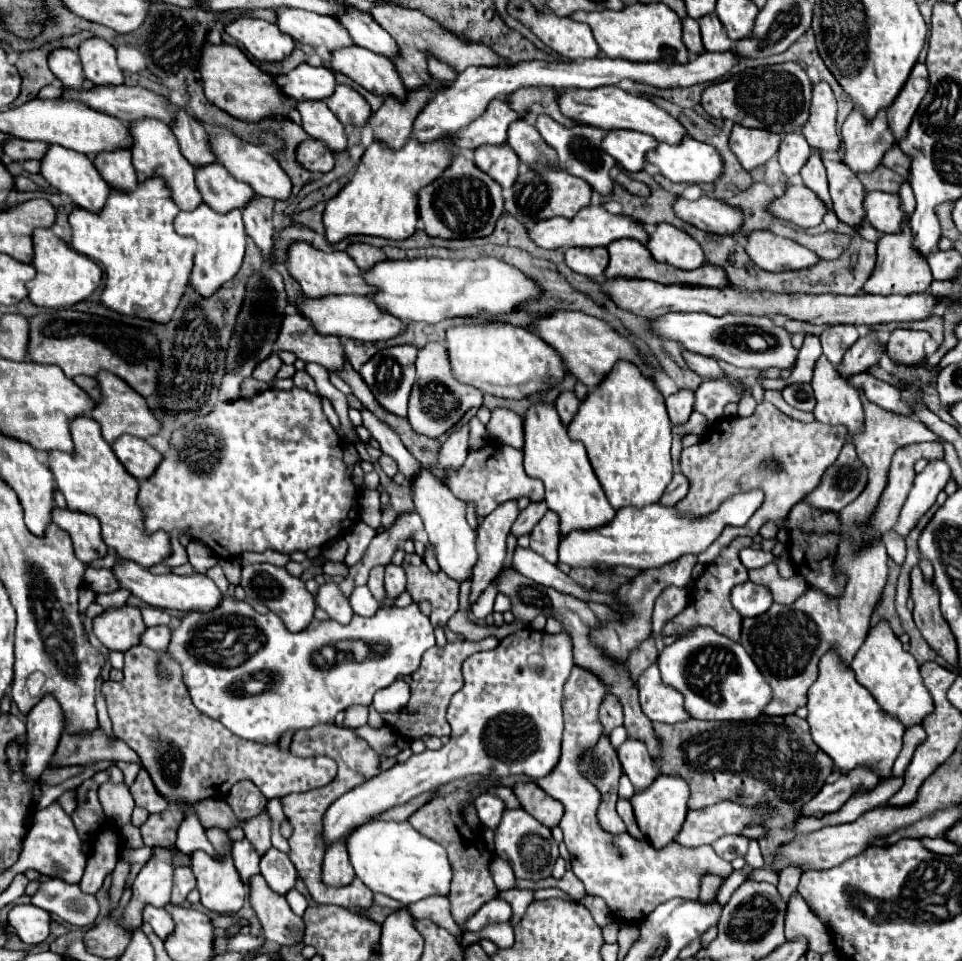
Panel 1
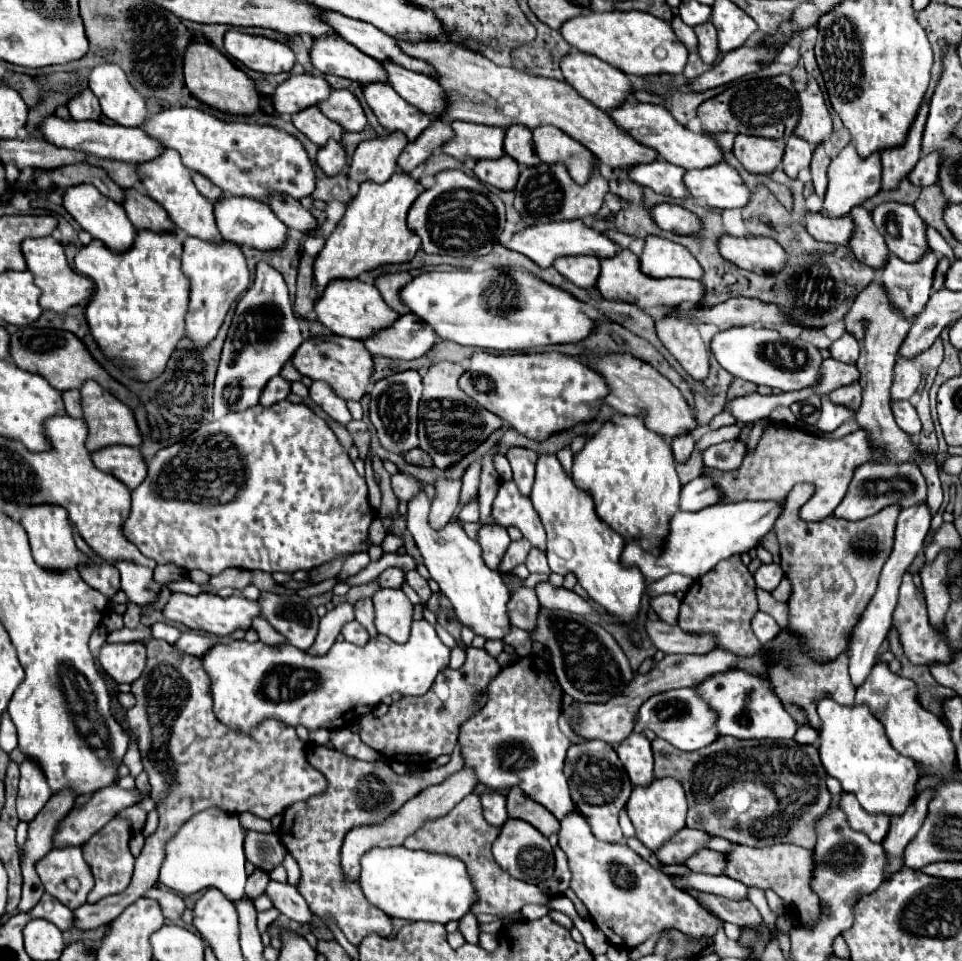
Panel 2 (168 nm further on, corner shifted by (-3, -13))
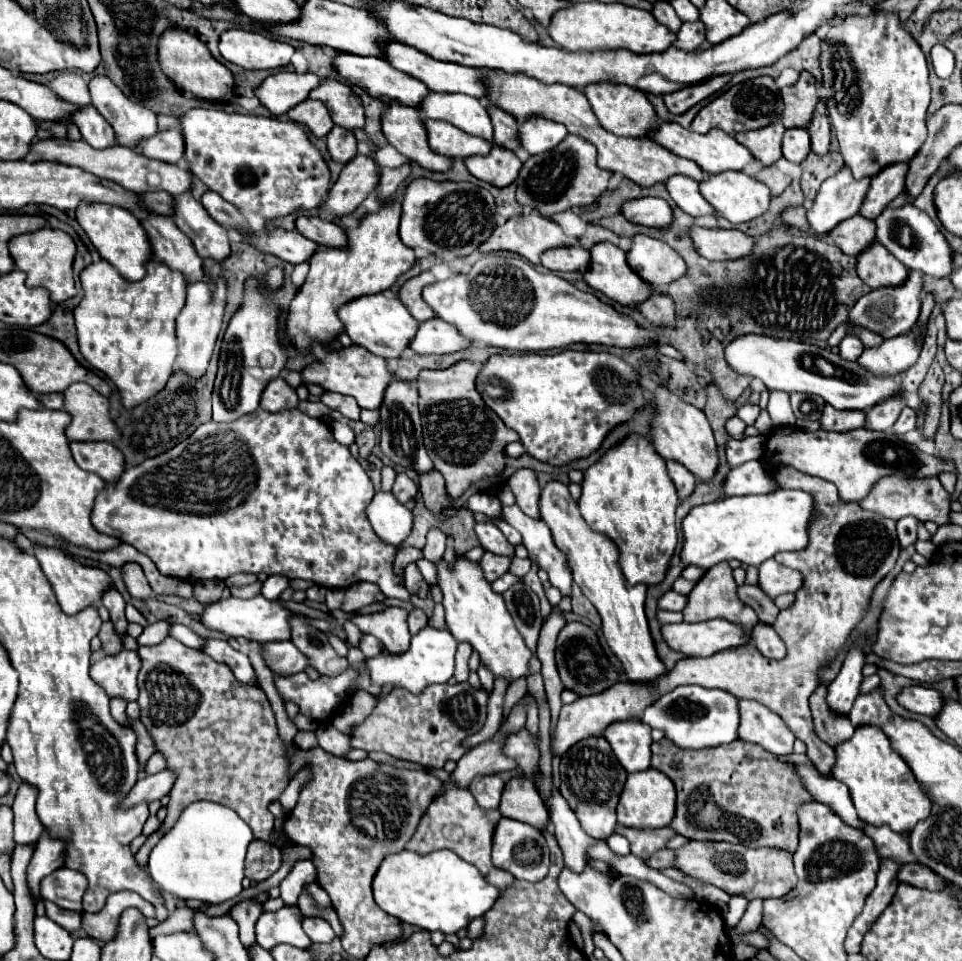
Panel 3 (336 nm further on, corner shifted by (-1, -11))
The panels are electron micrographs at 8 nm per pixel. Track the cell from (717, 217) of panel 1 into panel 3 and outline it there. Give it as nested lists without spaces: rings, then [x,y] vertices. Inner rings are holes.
[[[641,197],[623,205],[623,215],[645,227],[667,227],[673,221],[673,211],[665,199]]]

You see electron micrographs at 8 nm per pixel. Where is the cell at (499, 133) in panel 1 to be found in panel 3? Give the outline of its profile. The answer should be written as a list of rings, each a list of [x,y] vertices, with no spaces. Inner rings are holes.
[[[423,119],[429,135],[429,145],[435,153],[455,159],[467,159],[471,155],[487,155],[491,151],[491,143],[483,141],[483,137],[475,137],[463,133],[463,129],[445,123],[445,121],[431,121]]]

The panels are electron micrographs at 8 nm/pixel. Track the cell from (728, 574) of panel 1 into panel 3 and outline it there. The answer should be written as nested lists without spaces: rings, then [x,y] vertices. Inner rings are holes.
[[[721,561],[719,565],[713,565],[711,569],[705,571],[705,575],[697,581],[693,591],[689,593],[689,601],[685,605],[683,621],[687,623],[697,623],[697,621],[709,621],[709,619],[727,619],[735,625],[743,625],[745,631],[751,631],[751,627],[757,625],[757,613],[745,605],[739,595],[737,595],[737,583],[733,579],[733,569],[729,567],[727,561]]]

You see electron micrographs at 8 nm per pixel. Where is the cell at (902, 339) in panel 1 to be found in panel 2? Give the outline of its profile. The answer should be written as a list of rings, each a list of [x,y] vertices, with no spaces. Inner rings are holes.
[[[897,359],[895,363],[895,379],[891,385],[891,405],[897,401],[907,401],[917,391],[921,383],[921,371],[915,361]]]

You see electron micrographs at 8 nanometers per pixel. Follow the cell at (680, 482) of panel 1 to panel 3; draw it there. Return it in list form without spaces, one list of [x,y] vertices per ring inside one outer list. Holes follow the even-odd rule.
[[[747,461],[727,473],[723,481],[723,495],[747,495],[747,493],[771,493],[771,481],[765,475],[759,461]]]

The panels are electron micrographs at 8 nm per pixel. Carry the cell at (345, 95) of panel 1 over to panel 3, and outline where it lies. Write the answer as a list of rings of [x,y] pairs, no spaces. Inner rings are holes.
[[[325,79],[319,89],[313,89],[309,93],[311,99],[319,99],[329,109],[335,125],[341,125],[345,129],[361,129],[365,115],[363,105],[359,101],[359,95],[345,83],[335,79]]]

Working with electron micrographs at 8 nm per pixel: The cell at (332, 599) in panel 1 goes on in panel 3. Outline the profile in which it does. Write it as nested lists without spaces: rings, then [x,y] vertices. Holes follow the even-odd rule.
[[[363,633],[361,639],[359,639],[359,649],[363,651],[365,657],[375,657],[377,653],[383,651],[383,643],[381,643],[377,637]]]

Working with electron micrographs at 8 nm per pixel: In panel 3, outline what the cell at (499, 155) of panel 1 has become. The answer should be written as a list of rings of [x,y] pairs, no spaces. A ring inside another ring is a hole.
[[[495,145],[489,155],[469,157],[465,159],[465,165],[473,177],[487,181],[495,187],[507,187],[517,179],[523,163],[513,151],[507,151]]]

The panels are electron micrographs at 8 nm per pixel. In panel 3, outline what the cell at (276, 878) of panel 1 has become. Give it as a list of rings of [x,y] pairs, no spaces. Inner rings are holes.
[[[303,917],[303,929],[315,943],[329,943],[335,937],[331,925],[319,917]]]

